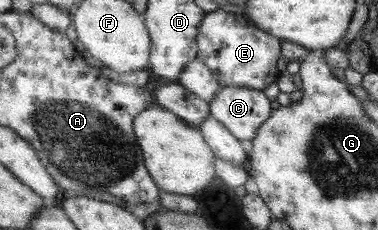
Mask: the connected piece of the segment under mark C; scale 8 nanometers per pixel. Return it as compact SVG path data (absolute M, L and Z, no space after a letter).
M235 86L222 87L210 107L211 115L246 145L256 138L260 127L275 111L264 91Z

